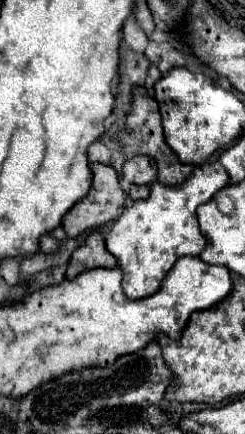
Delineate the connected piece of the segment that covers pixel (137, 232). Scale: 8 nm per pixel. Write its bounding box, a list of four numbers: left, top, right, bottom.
[106,162,228,300]

